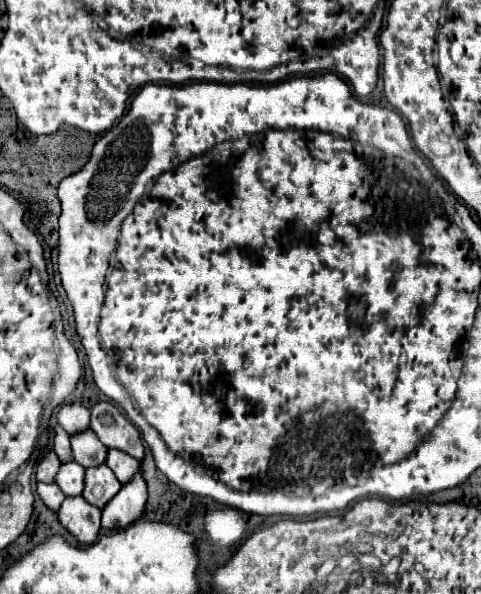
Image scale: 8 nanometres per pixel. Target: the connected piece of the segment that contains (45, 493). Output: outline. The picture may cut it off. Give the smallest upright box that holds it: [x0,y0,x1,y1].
[37,482,65,512]

